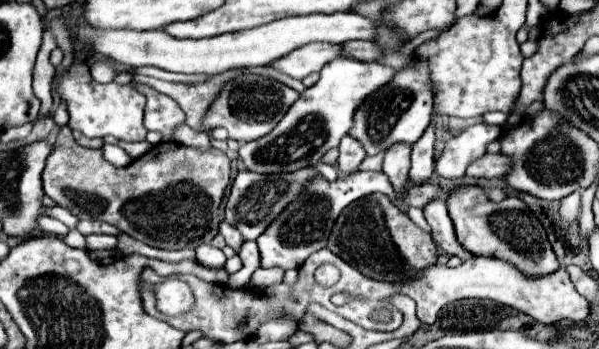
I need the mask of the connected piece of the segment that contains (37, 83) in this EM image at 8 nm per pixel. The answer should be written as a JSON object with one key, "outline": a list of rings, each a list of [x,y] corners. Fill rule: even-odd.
{"outline":[[[49,31],[43,33],[43,45],[39,49],[37,61],[35,61],[35,71],[33,71],[33,93],[37,95],[37,99],[41,101],[41,109],[37,115],[37,121],[41,121],[49,109],[51,109],[51,83],[55,77],[55,67],[49,63],[49,53],[57,47],[53,35]]]}

